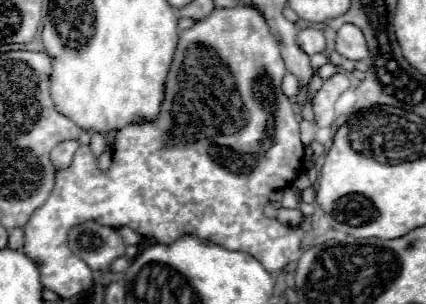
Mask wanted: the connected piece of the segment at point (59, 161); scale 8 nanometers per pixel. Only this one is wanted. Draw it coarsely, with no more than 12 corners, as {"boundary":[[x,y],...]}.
{"boundary":[[66,140],[52,150],[52,166],[56,170],[72,164],[80,144]]}

